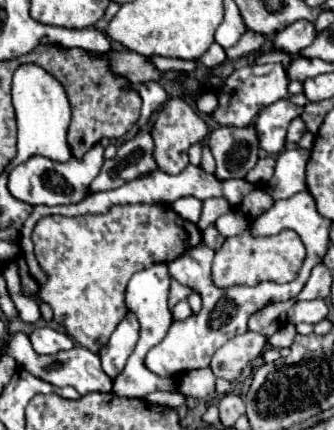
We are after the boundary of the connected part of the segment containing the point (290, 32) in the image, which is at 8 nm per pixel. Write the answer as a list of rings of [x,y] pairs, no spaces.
[[[300,19],[276,33],[274,47],[284,49],[288,53],[296,53],[296,51],[302,51],[304,47],[308,47],[314,41],[314,37],[316,37],[314,23]]]

